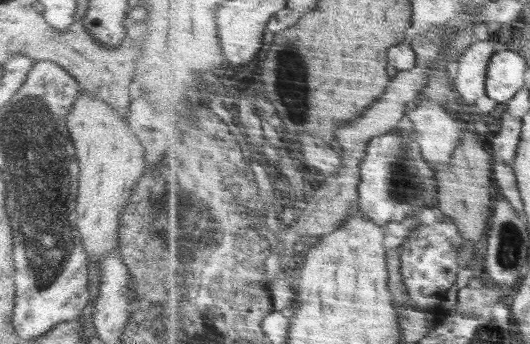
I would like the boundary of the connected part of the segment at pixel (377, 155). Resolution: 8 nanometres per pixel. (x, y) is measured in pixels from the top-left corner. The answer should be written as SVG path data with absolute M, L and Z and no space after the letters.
M399 129L369 143L369 153L362 163L360 210L381 227L393 221L405 221L420 209L436 210L440 195L439 173L424 156L418 141L405 143Z

